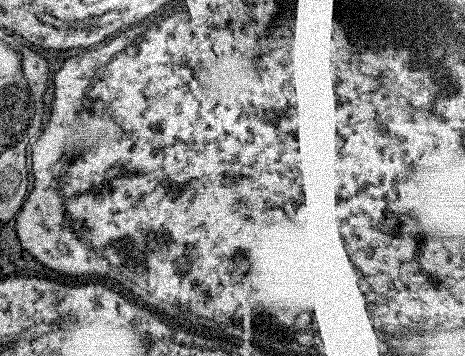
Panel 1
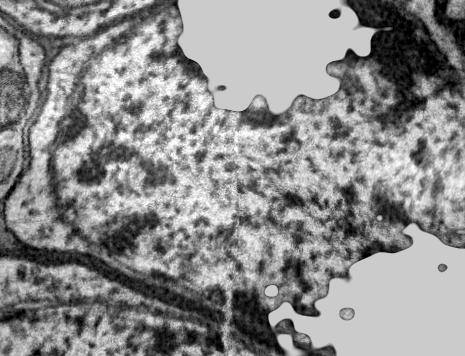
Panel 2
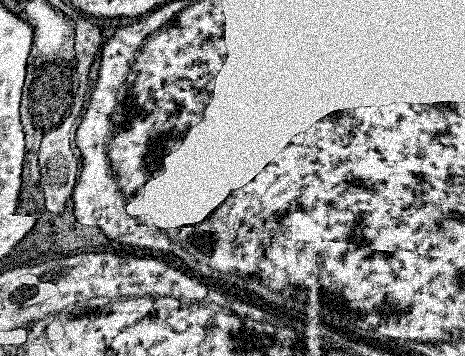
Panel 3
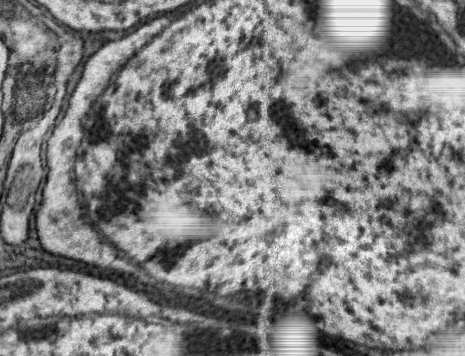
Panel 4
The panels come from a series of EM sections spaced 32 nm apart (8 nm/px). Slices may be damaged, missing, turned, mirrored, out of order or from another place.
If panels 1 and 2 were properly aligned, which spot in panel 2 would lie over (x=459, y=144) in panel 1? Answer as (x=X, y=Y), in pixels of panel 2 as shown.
(x=415, y=158)

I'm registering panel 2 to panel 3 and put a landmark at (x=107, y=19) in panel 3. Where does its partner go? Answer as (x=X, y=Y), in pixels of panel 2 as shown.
(x=51, y=39)

